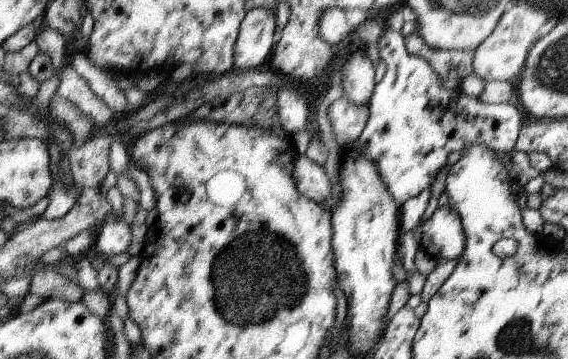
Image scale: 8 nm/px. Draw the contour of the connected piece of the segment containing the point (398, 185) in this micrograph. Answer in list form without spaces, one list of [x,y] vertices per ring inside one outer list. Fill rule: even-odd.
[[[386,27],[377,44],[387,71],[374,87],[373,95],[368,101],[370,114],[355,147],[378,165],[378,170],[390,193],[397,200],[397,205],[403,205],[407,200],[419,196],[424,189],[429,188],[435,175],[443,171],[443,165],[447,163],[447,157],[453,151],[463,152],[475,144],[486,145],[492,151],[499,153],[515,150],[521,128],[528,120],[523,115],[525,111],[521,112],[521,107],[513,103],[486,104],[476,97],[461,92],[459,87],[453,90],[446,89],[443,86],[444,80],[430,62],[408,52],[404,36],[400,31],[389,30]]]

